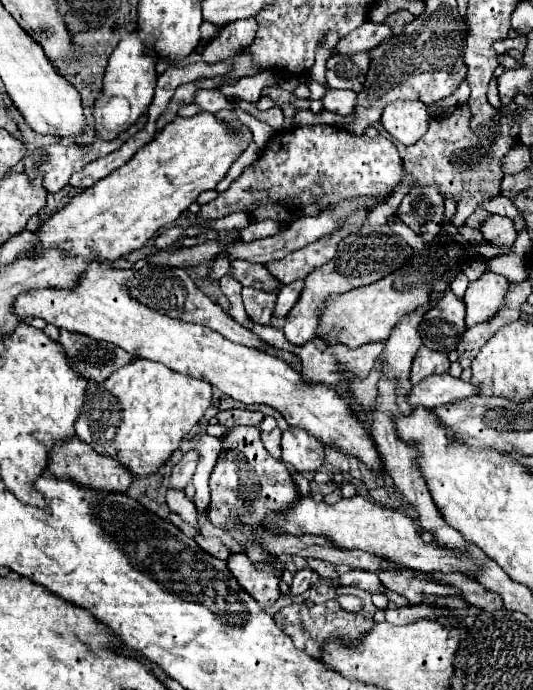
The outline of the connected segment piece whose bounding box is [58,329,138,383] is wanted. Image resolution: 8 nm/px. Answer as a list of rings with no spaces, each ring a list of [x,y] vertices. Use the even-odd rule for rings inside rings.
[[[60,329],[58,343],[64,347],[66,355],[74,363],[74,367],[88,379],[94,379],[102,383],[112,375],[112,371],[118,371],[120,367],[132,363],[138,359],[136,355],[112,345],[112,343],[100,343],[96,339],[90,339],[80,333],[72,333],[66,329]]]

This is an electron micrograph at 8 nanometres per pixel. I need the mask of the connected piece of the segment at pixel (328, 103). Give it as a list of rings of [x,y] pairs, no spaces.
[[[330,89],[322,97],[324,109],[338,113],[338,115],[352,115],[356,107],[356,93],[354,91],[342,91],[342,89]]]

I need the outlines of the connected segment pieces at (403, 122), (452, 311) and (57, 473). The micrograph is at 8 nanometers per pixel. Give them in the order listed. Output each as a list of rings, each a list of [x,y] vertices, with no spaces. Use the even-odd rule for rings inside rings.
[[[396,101],[382,113],[384,129],[404,145],[414,145],[428,131],[430,113],[420,101]]]
[[[448,289],[444,299],[434,309],[430,309],[420,323],[422,343],[428,349],[436,349],[444,353],[454,351],[462,333],[466,331],[464,315],[466,315],[464,301],[458,299]]]
[[[78,437],[56,445],[52,449],[50,455],[50,463],[48,463],[48,471],[56,477],[56,479],[70,479],[74,483],[78,483],[80,487],[88,487],[88,489],[96,489],[96,491],[116,491],[116,493],[126,493],[130,483],[132,483],[132,475],[128,469],[124,469],[120,463],[116,463],[112,457],[102,457],[96,455],[92,451],[92,447],[88,447],[84,441],[80,441]]]

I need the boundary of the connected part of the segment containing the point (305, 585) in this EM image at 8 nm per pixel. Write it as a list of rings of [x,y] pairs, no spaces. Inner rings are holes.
[[[306,567],[306,569],[300,569],[296,575],[294,575],[294,581],[290,585],[290,595],[302,595],[306,589],[310,589],[312,585],[312,569]]]

